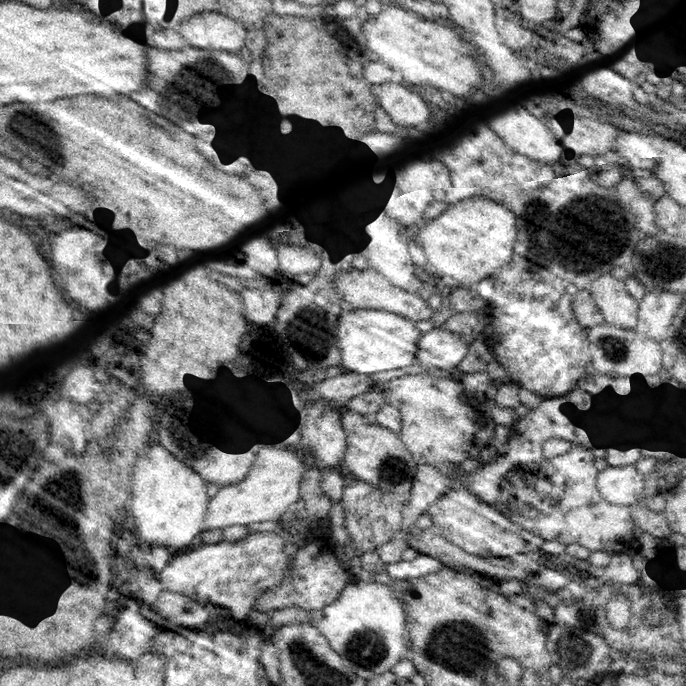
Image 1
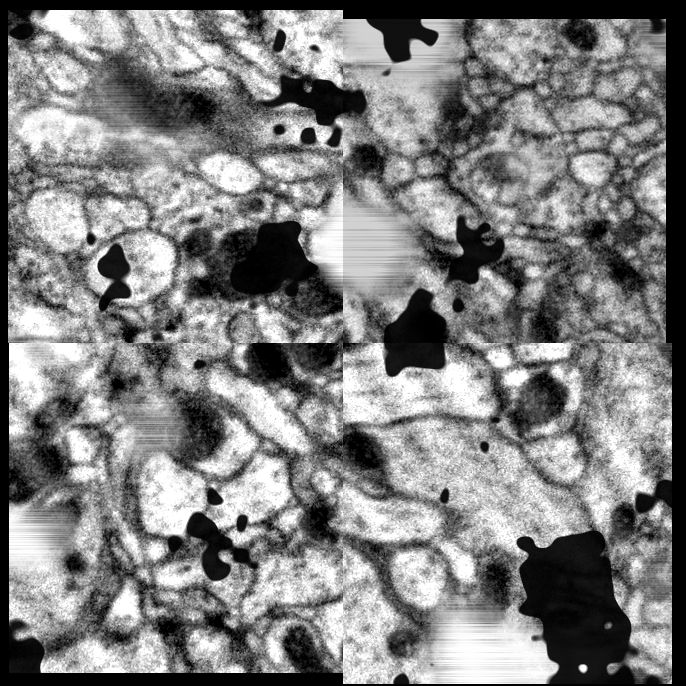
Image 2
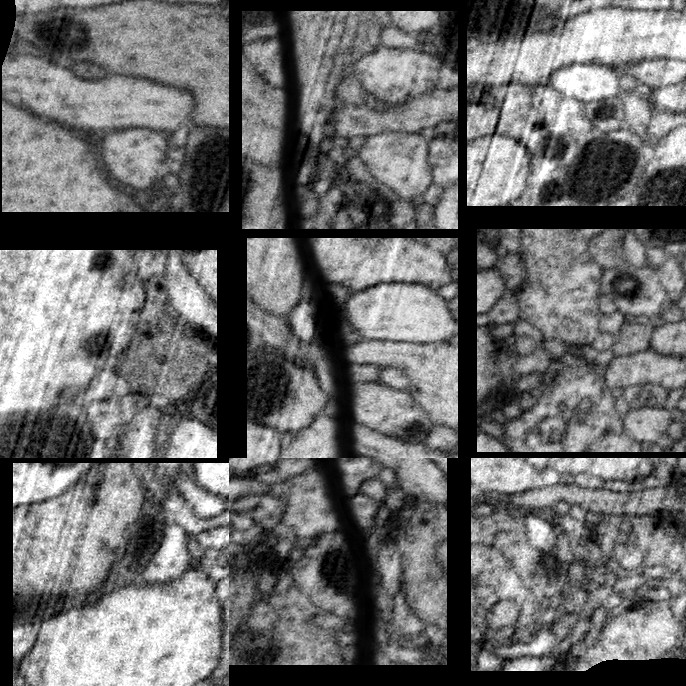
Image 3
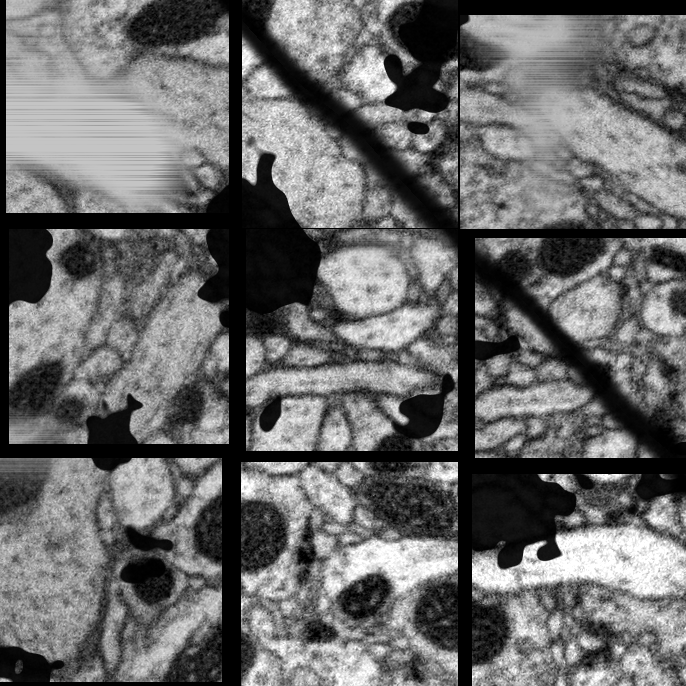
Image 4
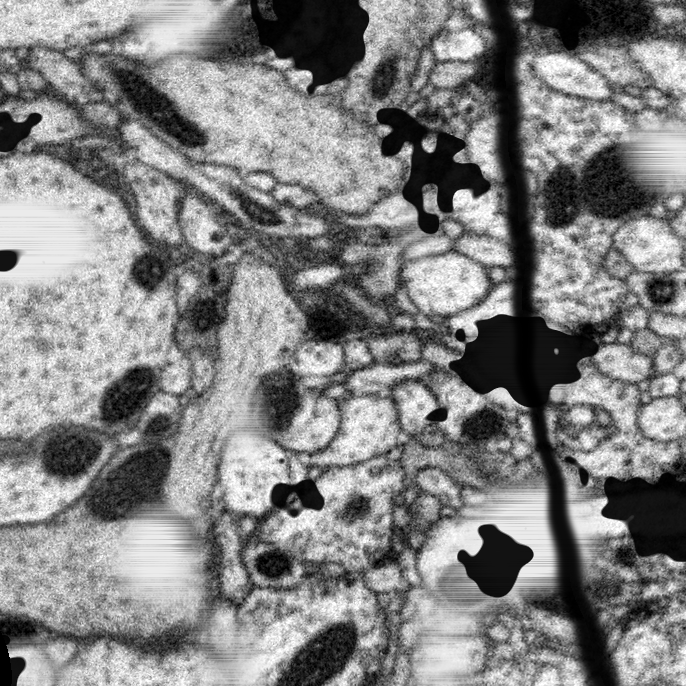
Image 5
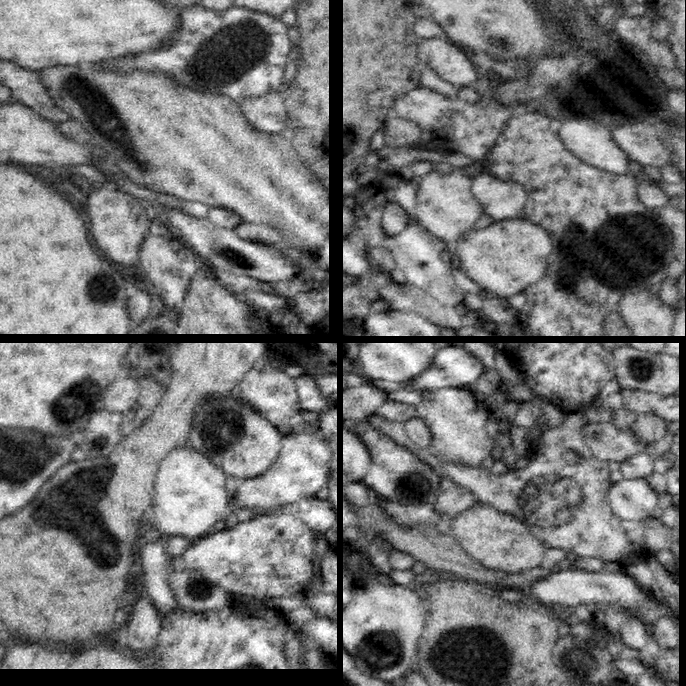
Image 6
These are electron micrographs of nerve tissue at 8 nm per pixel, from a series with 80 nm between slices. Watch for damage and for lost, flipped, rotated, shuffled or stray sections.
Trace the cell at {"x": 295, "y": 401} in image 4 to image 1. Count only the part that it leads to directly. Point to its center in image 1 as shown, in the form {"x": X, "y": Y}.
{"x": 274, "y": 484}

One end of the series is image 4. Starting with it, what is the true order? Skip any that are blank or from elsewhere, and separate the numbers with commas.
4, 5, 6, 1, 2, 3

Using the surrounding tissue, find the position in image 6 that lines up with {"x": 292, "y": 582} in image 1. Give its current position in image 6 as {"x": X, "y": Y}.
{"x": 309, "y": 569}

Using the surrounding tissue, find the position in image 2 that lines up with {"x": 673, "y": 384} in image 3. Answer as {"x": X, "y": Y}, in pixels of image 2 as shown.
{"x": 623, "y": 127}

